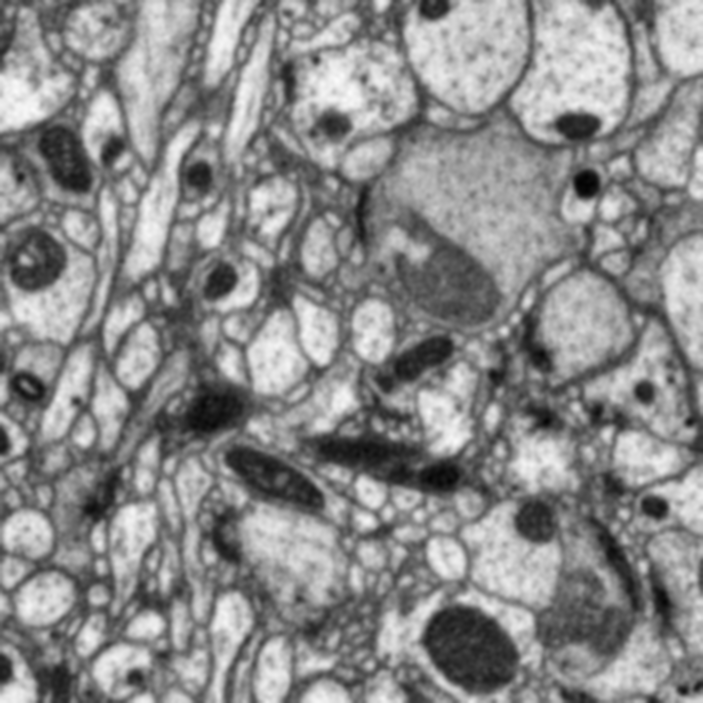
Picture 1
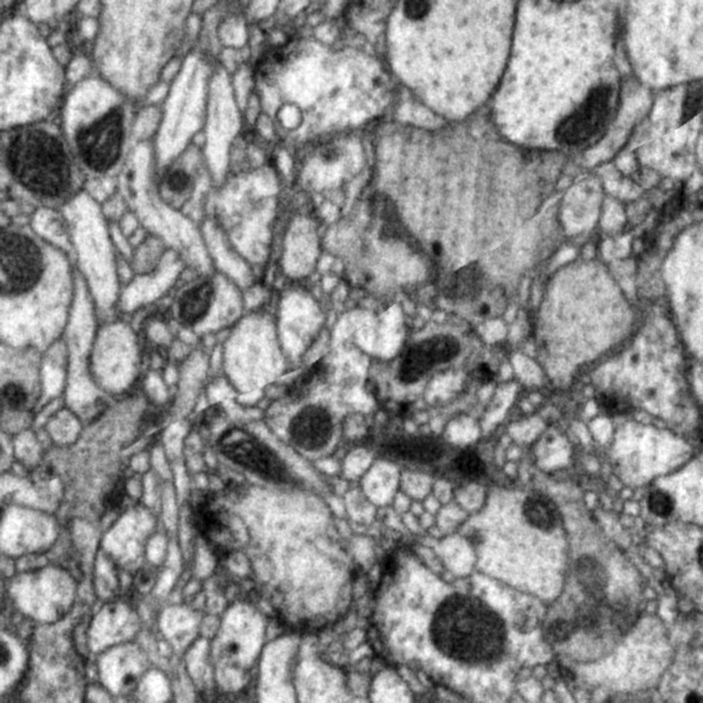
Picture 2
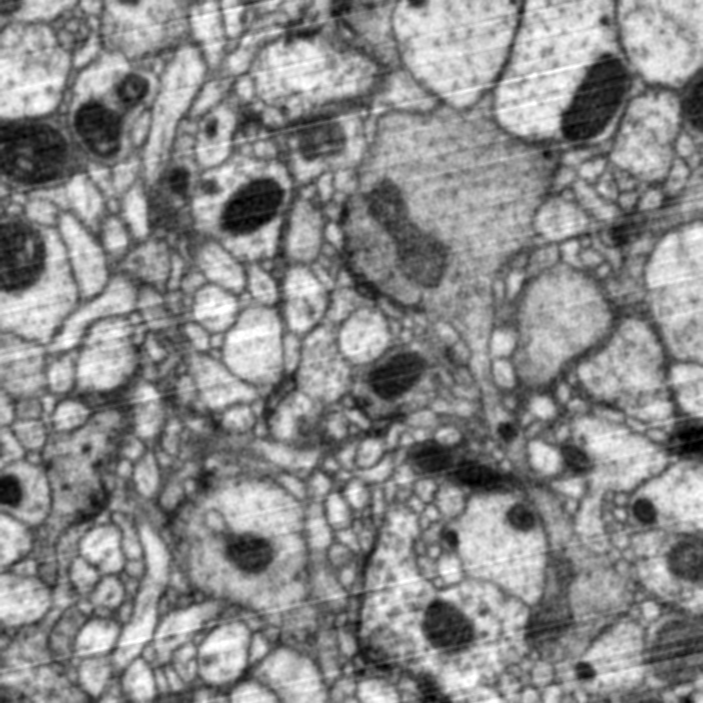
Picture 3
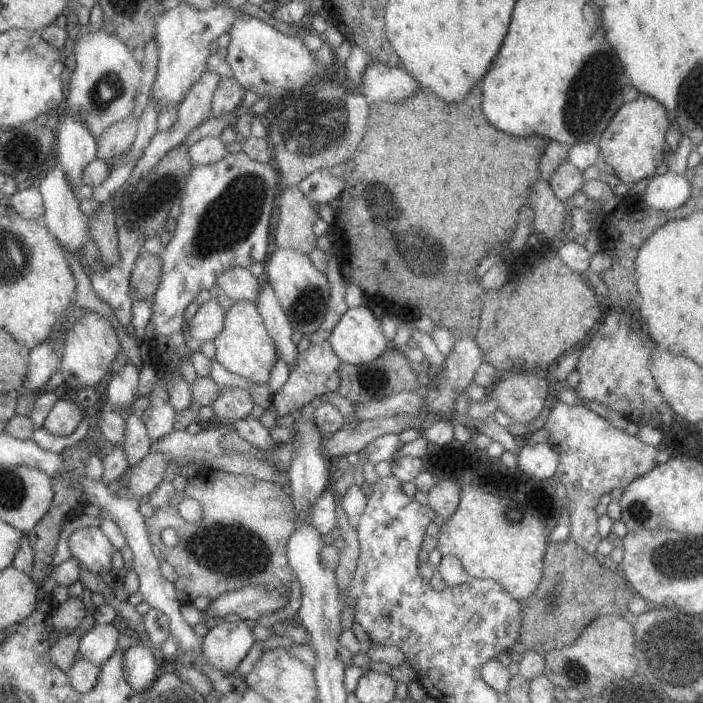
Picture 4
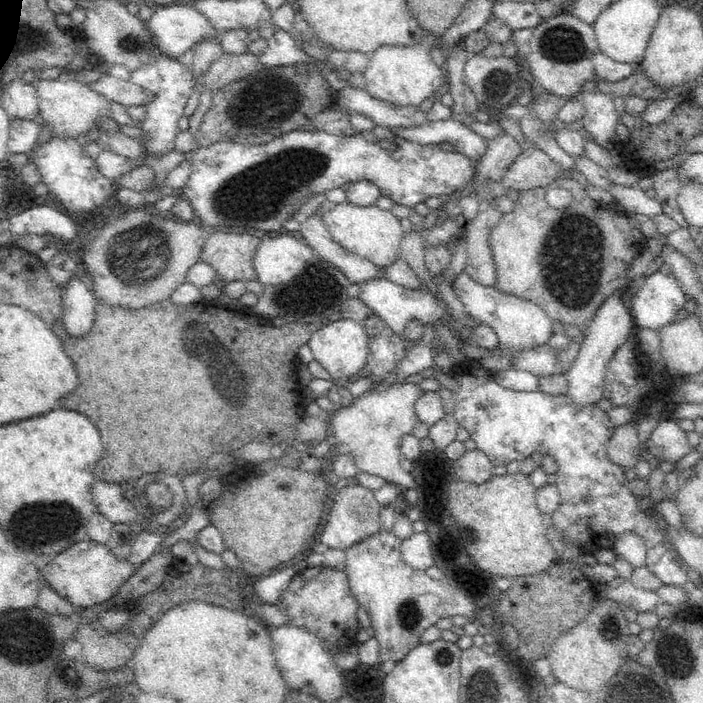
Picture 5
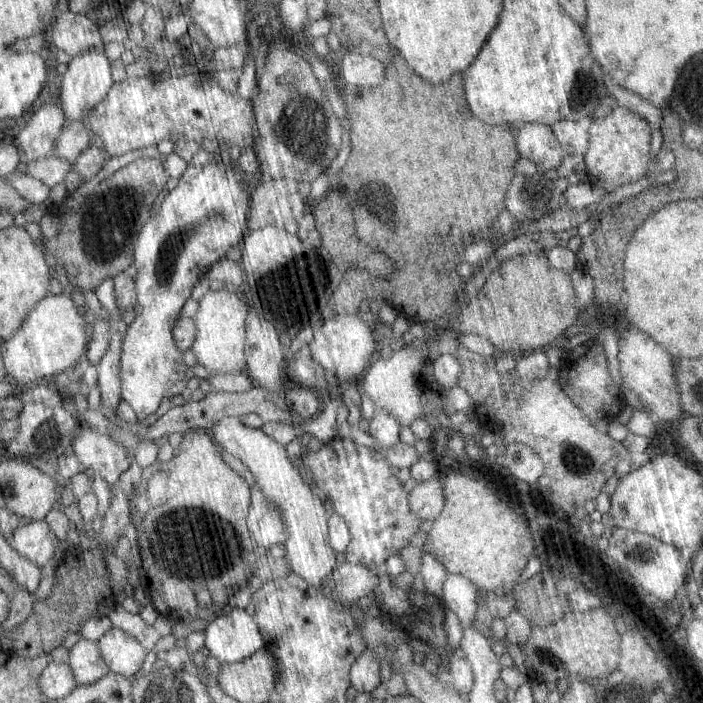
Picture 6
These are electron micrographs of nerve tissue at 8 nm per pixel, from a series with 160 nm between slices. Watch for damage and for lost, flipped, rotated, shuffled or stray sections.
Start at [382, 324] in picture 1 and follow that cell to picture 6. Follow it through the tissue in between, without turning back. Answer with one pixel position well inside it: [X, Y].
[344, 345]

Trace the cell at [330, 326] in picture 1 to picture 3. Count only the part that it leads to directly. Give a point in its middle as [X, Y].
[305, 299]

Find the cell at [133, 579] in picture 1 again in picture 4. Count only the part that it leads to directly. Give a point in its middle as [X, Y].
[89, 546]

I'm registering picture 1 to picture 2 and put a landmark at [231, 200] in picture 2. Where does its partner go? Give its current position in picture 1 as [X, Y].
[243, 194]

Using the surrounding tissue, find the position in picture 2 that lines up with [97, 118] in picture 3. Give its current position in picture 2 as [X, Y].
[85, 124]

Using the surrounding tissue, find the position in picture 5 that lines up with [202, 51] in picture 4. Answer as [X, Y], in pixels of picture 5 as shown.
[91, 139]

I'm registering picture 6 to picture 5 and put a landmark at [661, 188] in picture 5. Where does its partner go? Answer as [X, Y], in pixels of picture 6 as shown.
[123, 618]

